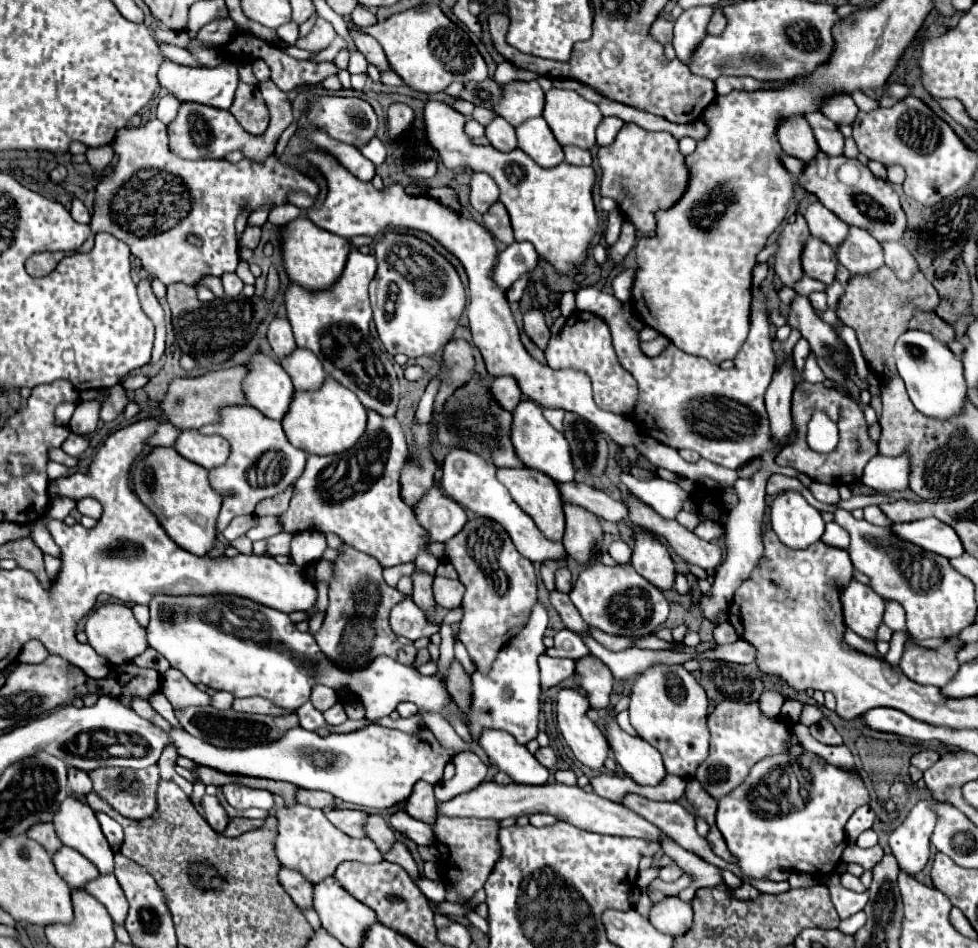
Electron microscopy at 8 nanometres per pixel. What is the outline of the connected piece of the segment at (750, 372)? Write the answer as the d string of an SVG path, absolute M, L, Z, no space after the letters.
M581 287L575 293L575 305L581 311L591 311L609 323L617 357L619 357L621 365L635 377L635 381L639 385L639 401L637 401L635 415L633 415L633 421L637 423L639 431L673 449L693 449L703 459L723 465L727 469L739 469L747 461L761 457L767 451L781 449L773 441L771 425L769 425L769 417L767 417L767 409L765 409L765 391L767 391L767 387L771 383L771 375L775 371L775 349L773 349L773 337L769 331L767 303L769 301L767 301L765 291L761 287L757 287L753 291L753 301L751 301L749 337L743 343L743 347L739 349L737 357L733 359L735 365L731 369L721 369L699 355L687 355L685 351L679 351L675 345L669 345L657 357L647 357L639 347L639 343L641 343L639 331L631 325L637 319L633 313L631 301L619 301L615 295L607 295L595 287Z

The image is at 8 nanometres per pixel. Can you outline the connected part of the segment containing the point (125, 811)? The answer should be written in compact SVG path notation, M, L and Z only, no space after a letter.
M101 767L95 771L89 771L89 777L93 781L93 791L121 815L139 821L139 819L151 817L157 811L157 785L159 785L159 769L157 767L149 767L145 771Z

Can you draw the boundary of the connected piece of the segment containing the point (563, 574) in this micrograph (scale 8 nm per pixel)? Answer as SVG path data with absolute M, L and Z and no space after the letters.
M561 567L557 573L555 573L555 587L561 591L561 593L569 593L571 591L571 571L567 567Z

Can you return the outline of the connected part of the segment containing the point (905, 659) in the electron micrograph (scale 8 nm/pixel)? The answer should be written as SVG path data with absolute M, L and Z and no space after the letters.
M951 637L949 645L943 645L939 649L909 647L903 651L899 667L915 683L945 687L955 671L959 671L959 663L955 659L959 645L961 641L957 637Z

